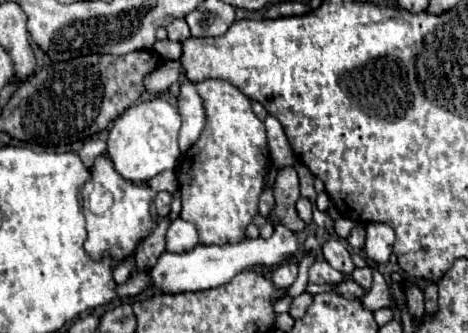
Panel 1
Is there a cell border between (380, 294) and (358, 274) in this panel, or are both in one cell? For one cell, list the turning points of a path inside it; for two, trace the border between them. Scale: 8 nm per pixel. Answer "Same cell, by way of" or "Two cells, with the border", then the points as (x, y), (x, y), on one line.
Two cells, with the border (367, 293), (372, 289), (373, 284), (373, 270), (370, 267)

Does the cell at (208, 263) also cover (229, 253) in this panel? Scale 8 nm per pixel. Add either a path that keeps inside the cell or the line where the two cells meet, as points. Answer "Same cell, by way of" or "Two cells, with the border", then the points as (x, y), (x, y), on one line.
Same cell, by way of (214, 268)

